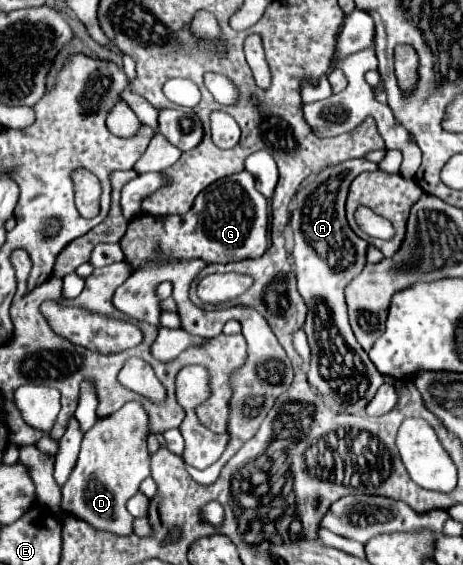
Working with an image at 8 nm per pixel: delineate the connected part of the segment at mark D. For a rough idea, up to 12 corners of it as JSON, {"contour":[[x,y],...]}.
{"contour":[[128,402],[82,440],[62,510],[132,534],[150,476],[148,418]]}

